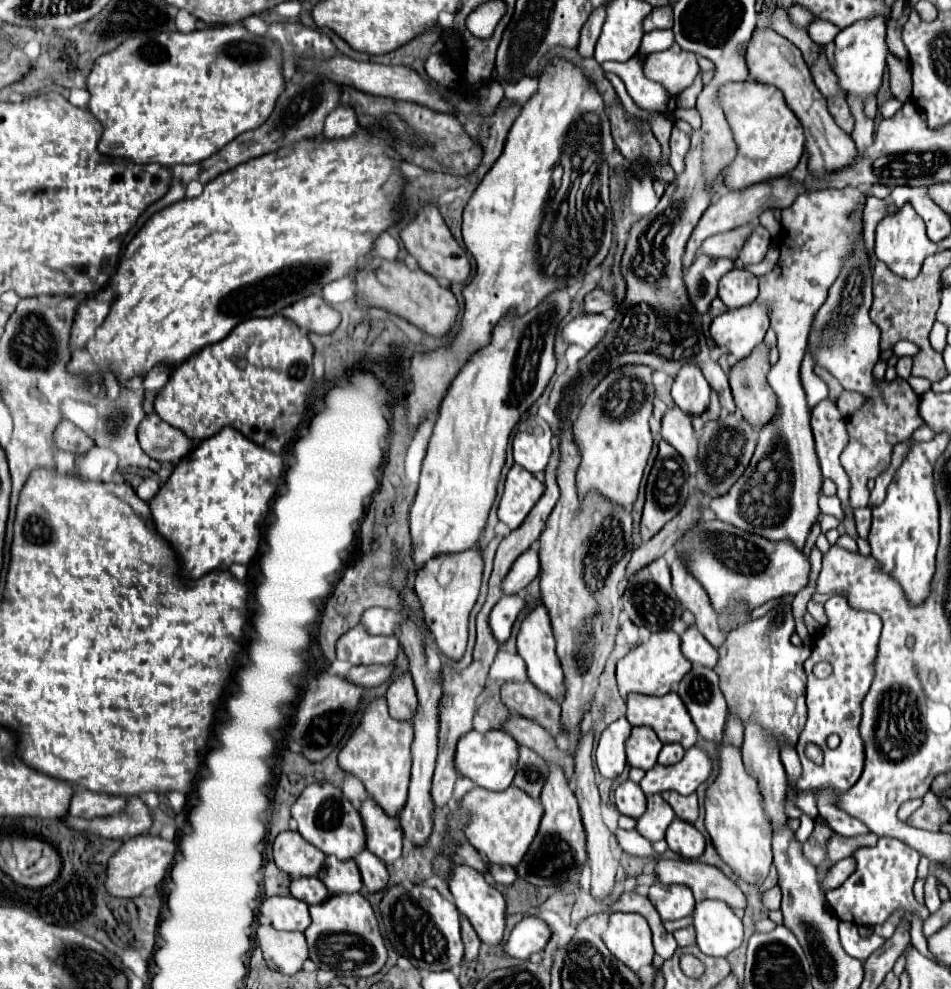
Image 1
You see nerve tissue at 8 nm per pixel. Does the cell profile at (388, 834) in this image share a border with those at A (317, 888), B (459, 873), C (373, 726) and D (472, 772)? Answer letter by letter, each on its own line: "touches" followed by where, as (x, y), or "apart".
A: apart
B: apart
C: touches (381, 807)
D: apart

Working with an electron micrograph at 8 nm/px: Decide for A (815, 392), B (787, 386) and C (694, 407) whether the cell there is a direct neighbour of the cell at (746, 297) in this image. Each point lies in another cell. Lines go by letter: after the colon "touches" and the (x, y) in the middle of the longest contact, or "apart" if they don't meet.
A: apart
B: touches (758, 288)
C: apart

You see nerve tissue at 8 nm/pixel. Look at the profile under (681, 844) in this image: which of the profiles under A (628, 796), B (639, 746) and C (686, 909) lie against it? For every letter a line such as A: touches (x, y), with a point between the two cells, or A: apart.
A: apart
B: apart
C: apart

